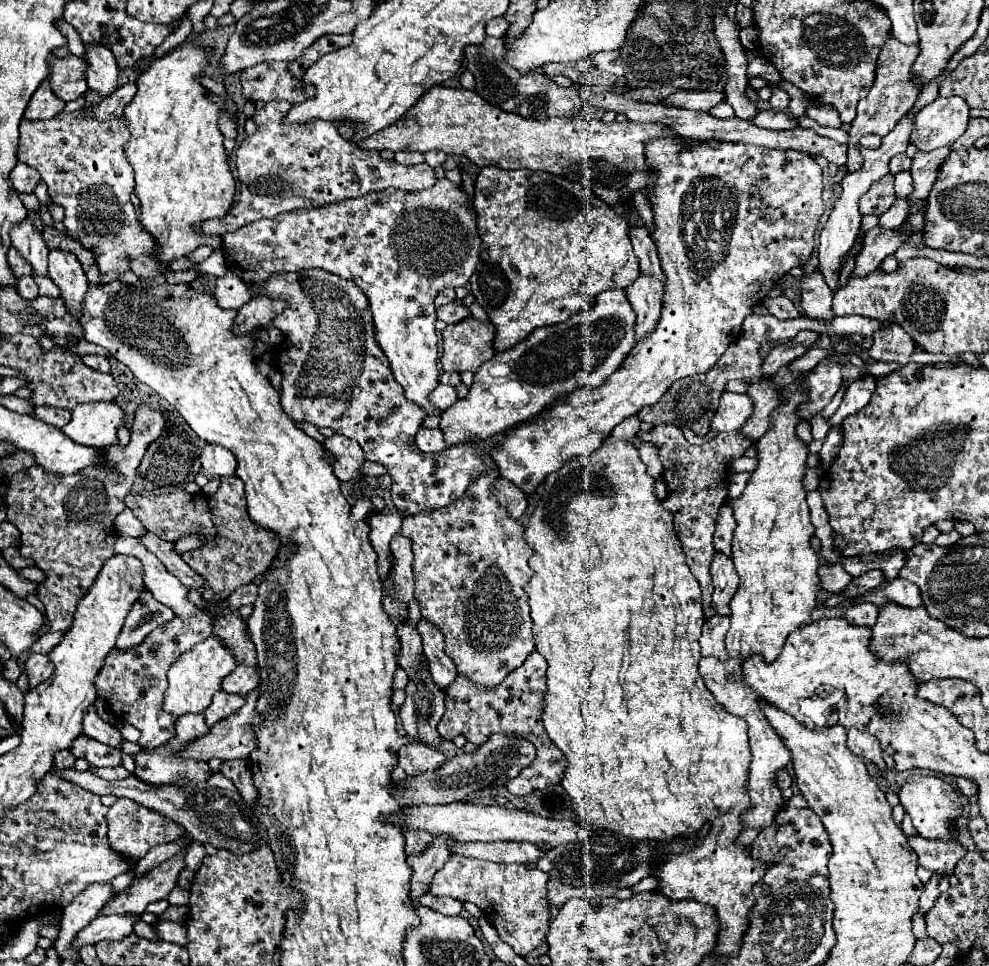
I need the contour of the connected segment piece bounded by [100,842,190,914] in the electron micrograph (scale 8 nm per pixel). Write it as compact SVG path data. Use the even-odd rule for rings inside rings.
M190 842L178 850L172 858L150 870L144 878L132 880L130 888L120 892L114 902L110 902L100 914L110 914L110 912L144 912L150 902L158 902L168 898L168 894L176 888L178 876L182 872L184 856L190 848Z

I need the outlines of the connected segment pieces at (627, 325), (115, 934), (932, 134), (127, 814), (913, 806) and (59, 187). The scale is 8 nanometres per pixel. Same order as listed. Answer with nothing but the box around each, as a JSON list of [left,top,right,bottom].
[[440,288,636,446],[74,914,140,948],[910,96,970,152],[106,798,186,860],[898,774,960,840],[18,112,158,274]]

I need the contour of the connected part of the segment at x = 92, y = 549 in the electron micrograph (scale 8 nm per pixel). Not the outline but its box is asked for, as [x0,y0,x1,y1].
[6,404,164,632]

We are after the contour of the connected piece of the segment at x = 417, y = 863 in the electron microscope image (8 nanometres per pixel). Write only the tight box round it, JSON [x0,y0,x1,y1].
[408,836,456,904]

